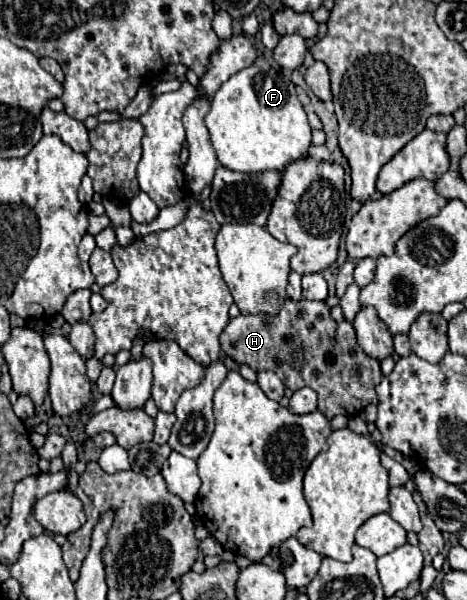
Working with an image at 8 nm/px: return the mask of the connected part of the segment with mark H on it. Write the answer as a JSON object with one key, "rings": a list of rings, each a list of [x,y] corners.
{"rings":[[[286,299],[278,315],[258,313],[258,315],[232,317],[220,335],[220,345],[222,345],[222,351],[240,365],[248,365],[254,371],[264,371],[264,369],[274,371],[276,375],[280,375],[282,383],[290,391],[312,387],[318,393],[318,411],[328,419],[332,419],[334,415],[350,417],[354,413],[360,413],[366,405],[378,401],[374,387],[382,379],[380,361],[362,351],[362,347],[356,341],[356,331],[352,323],[334,321],[330,317],[330,307],[324,301]]]}

